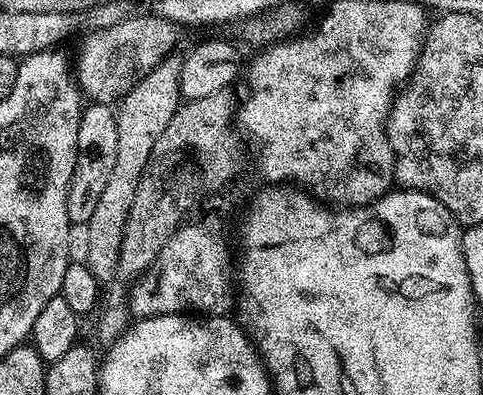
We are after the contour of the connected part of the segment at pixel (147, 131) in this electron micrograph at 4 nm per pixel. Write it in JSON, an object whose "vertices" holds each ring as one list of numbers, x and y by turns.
{"vertices":[[174,50,163,59,142,80,135,84,123,97,116,108,116,125,118,126,117,155,114,162,116,176,128,176,128,172,144,172,148,158,153,155,154,143,163,130,166,130,174,114,182,103,180,82,182,62,185,55]]}

